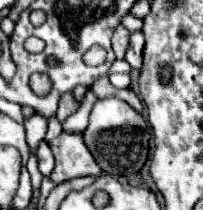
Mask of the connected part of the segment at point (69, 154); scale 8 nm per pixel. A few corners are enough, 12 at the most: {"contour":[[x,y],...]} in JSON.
{"contour":[[62,132],[48,144],[56,184],[102,176],[82,134]]}

